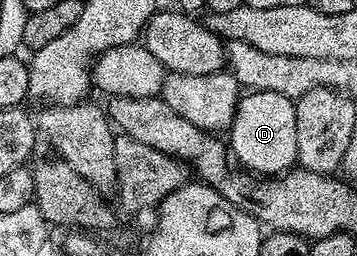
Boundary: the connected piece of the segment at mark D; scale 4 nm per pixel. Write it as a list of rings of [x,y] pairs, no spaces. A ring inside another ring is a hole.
[[[251,90],[246,94],[238,100],[238,112],[228,132],[231,156],[239,168],[259,177],[273,177],[291,170],[298,161],[295,100],[272,91]]]

